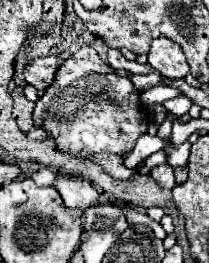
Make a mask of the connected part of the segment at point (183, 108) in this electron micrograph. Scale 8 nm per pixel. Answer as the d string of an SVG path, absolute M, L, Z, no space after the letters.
M176 97L176 99L168 99L162 103L166 107L166 111L172 115L172 117L182 117L188 113L190 109L190 99L188 97Z

